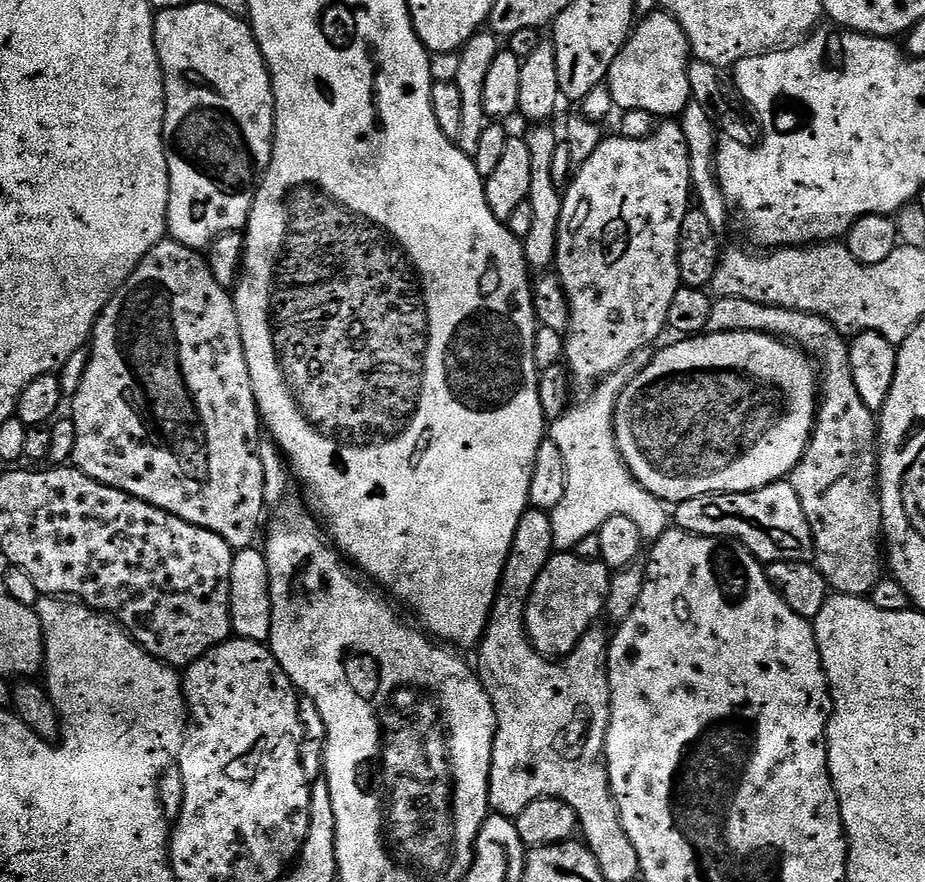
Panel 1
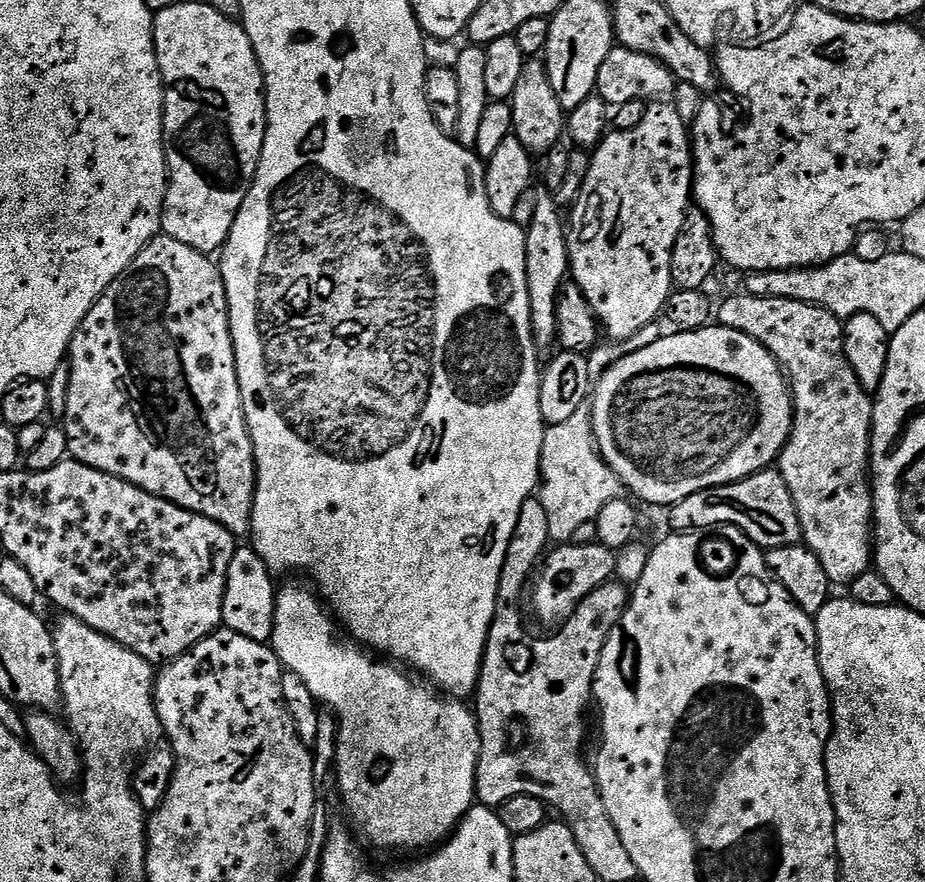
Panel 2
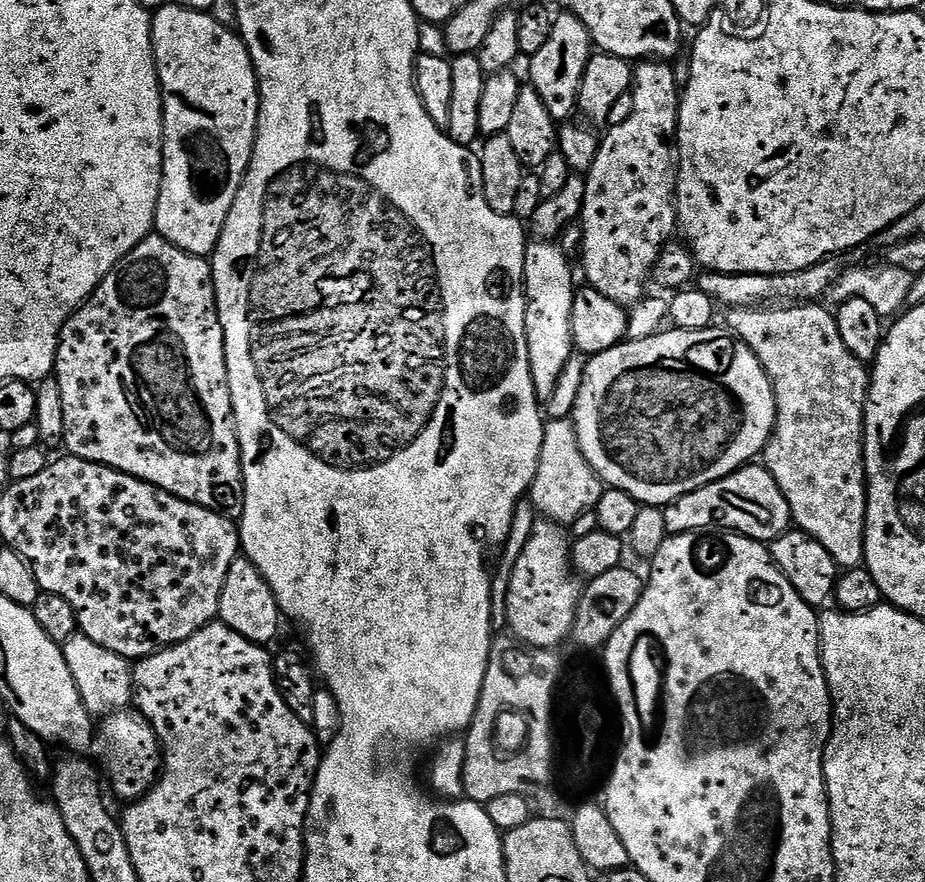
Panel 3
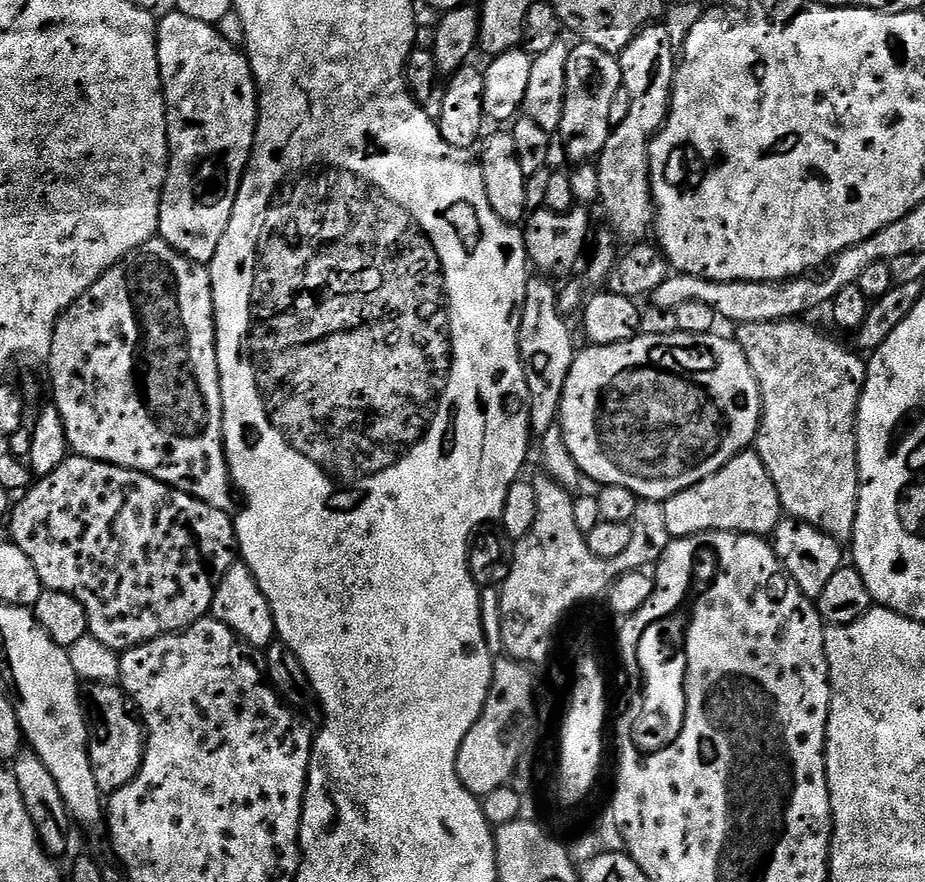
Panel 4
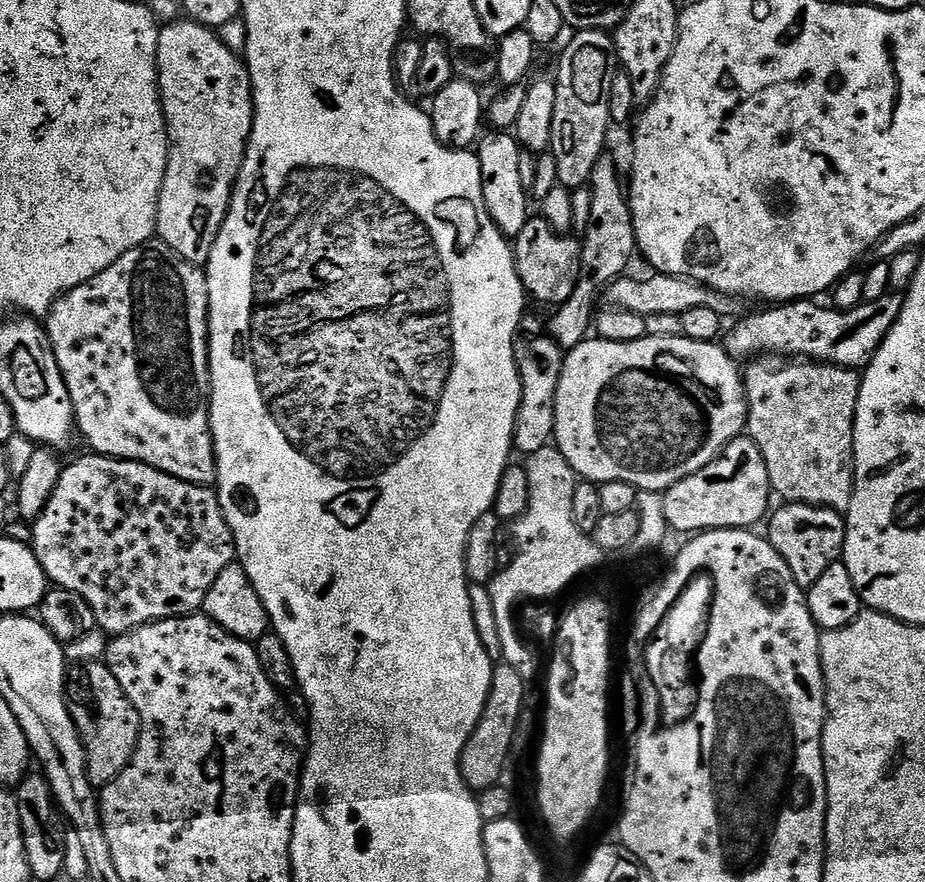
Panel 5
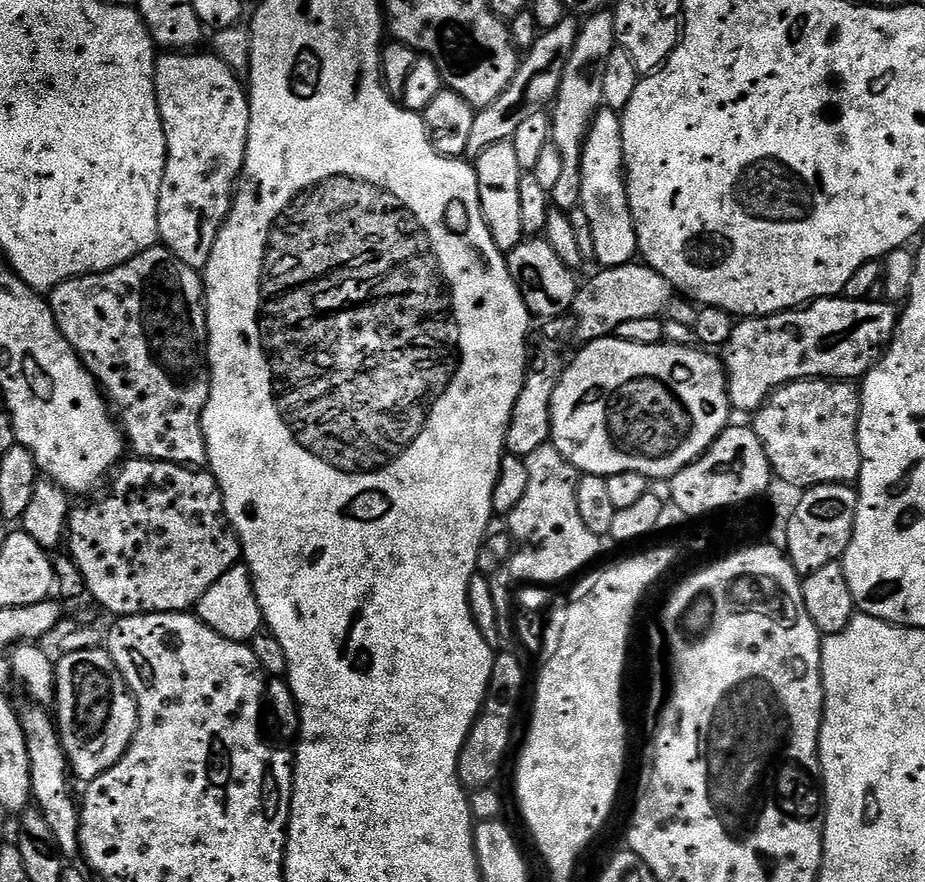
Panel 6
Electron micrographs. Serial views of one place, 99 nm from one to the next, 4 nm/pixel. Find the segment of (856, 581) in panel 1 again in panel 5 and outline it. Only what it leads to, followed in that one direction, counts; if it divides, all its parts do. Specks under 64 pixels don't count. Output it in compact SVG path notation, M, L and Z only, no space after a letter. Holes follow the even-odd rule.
M784 362L781 368L772 364L756 364L746 372L746 395L748 398L748 422L746 435L754 441L762 458L766 462L768 482L773 493L781 496L781 501L794 504L817 504L820 508L833 508L835 512L847 513L852 501L852 486L854 483L854 422L856 421L856 407L862 379L859 371L851 368L839 368L836 364L821 364L819 362Z

